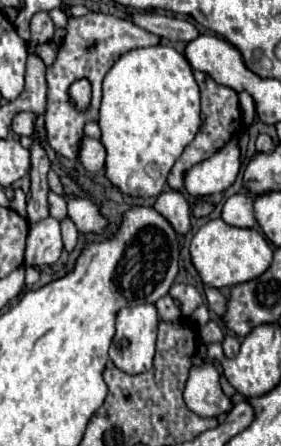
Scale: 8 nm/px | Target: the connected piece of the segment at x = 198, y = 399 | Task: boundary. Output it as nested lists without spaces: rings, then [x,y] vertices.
[[[210,361],[204,365],[194,365],[190,369],[186,387],[184,387],[184,401],[200,417],[216,417],[224,411],[232,409],[230,399],[222,393],[218,383],[220,373]]]

